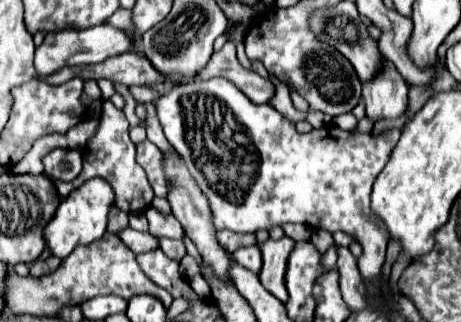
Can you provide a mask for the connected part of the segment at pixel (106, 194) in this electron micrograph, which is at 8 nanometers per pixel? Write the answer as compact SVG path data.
M100 177L86 181L66 199L62 199L56 215L44 227L44 241L46 247L52 251L52 255L58 259L66 259L78 245L90 245L92 241L100 239L106 233L106 219L110 205L112 205L112 187Z

